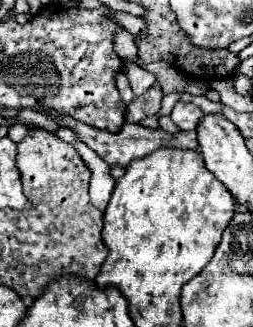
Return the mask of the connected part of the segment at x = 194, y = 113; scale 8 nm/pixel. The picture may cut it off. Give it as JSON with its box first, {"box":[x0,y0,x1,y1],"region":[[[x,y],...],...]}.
{"box":[172,101,204,131],"region":[[[178,101],[172,109],[172,121],[178,125],[180,131],[194,131],[196,125],[198,125],[198,119],[202,117],[204,113],[192,105],[192,103],[184,103],[184,101]]]}

